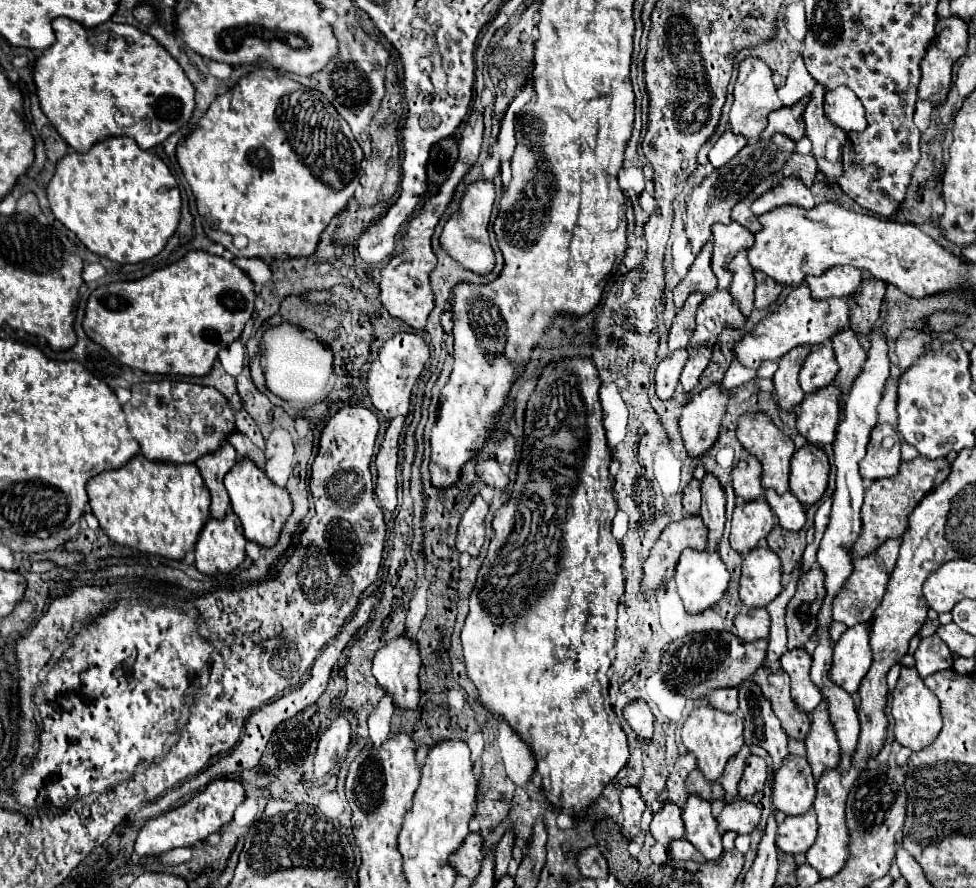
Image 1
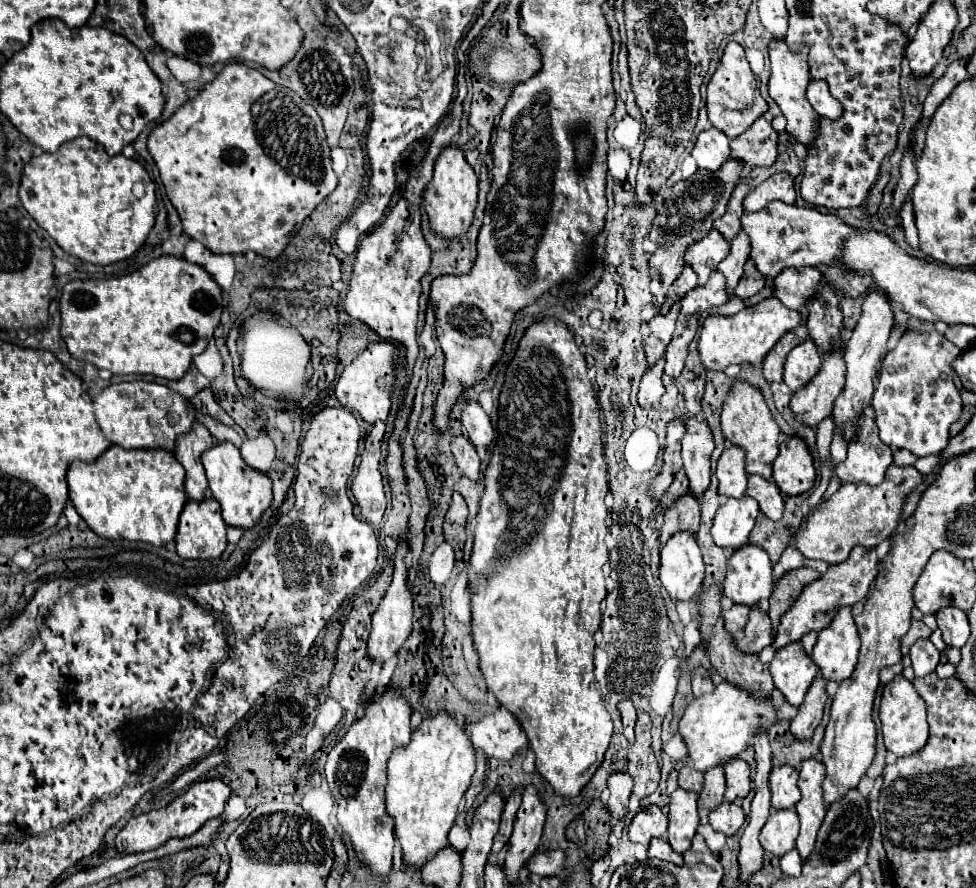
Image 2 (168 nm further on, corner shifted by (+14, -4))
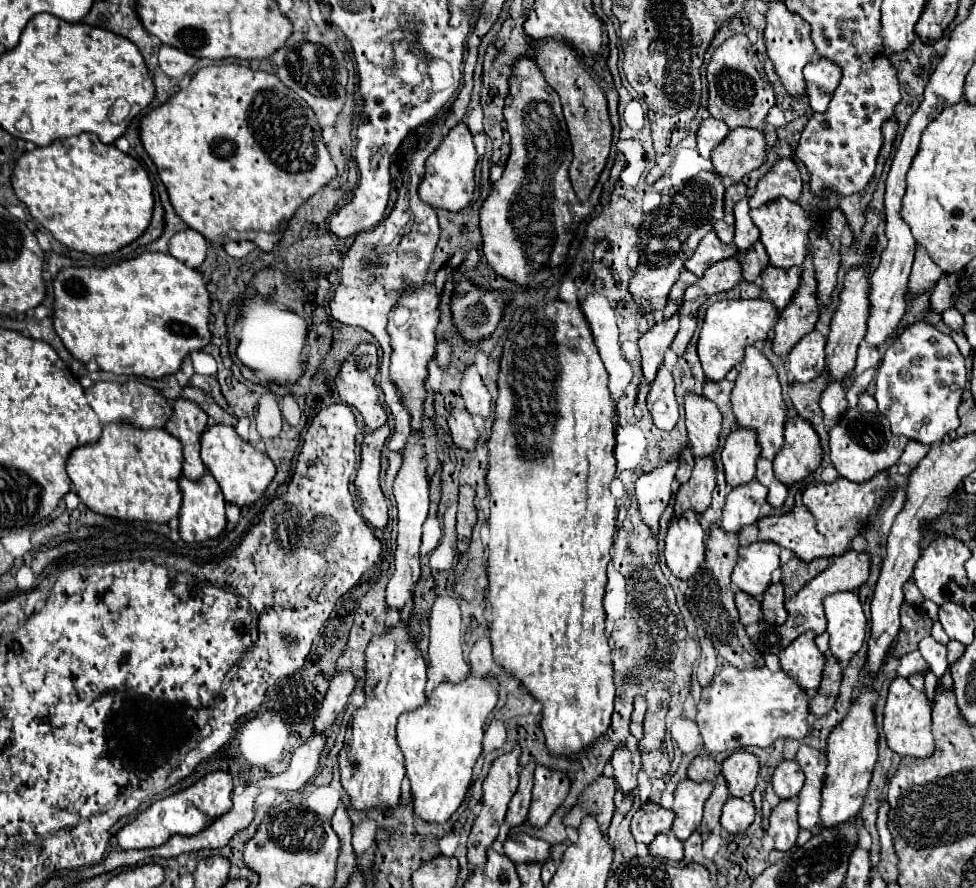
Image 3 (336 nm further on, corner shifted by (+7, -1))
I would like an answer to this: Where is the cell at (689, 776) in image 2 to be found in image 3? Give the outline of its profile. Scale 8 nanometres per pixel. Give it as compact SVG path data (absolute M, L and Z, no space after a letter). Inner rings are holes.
M700 754L692 760L690 768L688 768L688 778L690 780L698 780L698 782L714 782L716 776L720 774L720 766L714 762L714 758L710 758L708 754Z

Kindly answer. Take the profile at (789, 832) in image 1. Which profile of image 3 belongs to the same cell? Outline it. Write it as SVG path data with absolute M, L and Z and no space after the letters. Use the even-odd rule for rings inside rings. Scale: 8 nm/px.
M788 798L788 800L780 800L780 804L770 812L770 826L766 832L774 838L776 850L786 852L792 846L796 846L796 836L798 836L796 808L798 808L798 800Z

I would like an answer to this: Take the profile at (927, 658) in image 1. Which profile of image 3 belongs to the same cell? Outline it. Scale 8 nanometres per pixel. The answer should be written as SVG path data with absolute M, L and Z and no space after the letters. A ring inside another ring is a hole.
M932 636L924 638L920 642L920 654L924 656L924 660L930 664L932 672L936 674L936 678L942 678L942 674L948 670L948 662L946 662L946 646L938 644Z

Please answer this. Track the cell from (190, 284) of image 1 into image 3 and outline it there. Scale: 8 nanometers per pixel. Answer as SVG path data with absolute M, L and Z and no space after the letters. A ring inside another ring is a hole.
M144 252L132 260L110 268L62 268L54 282L54 330L68 352L80 360L94 360L100 370L112 374L136 374L164 378L180 370L182 360L192 350L202 350L210 342L208 318L210 296L198 270L162 252Z

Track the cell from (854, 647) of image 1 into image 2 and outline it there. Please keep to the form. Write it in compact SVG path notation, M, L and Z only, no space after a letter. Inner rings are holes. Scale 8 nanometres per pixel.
M843 607L833 623L819 633L811 653L813 663L819 667L825 681L845 681L853 673L859 655L857 627L849 607Z

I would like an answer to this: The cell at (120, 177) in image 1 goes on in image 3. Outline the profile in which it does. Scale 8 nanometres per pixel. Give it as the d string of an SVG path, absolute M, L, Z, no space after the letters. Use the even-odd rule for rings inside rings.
M82 132L44 148L26 150L16 160L10 182L32 218L70 250L110 254L150 226L154 196L146 170L112 144L102 144L94 134Z

